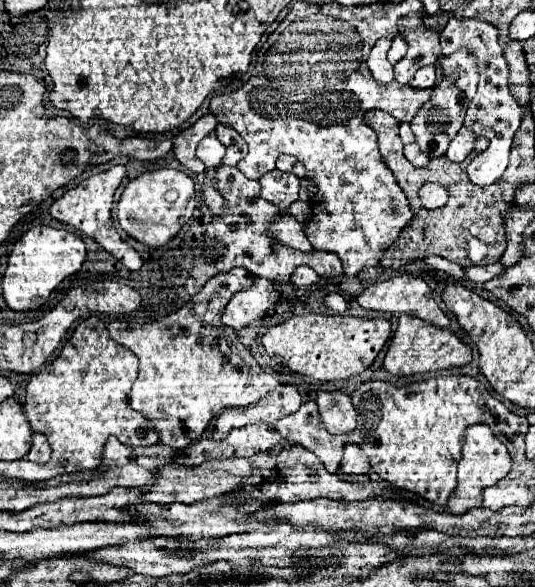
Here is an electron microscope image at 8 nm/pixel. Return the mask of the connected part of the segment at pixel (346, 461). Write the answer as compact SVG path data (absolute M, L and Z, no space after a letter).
M348 443L344 445L344 457L340 463L344 473L368 473L370 471L370 461L368 457L362 453L362 447L356 443Z

